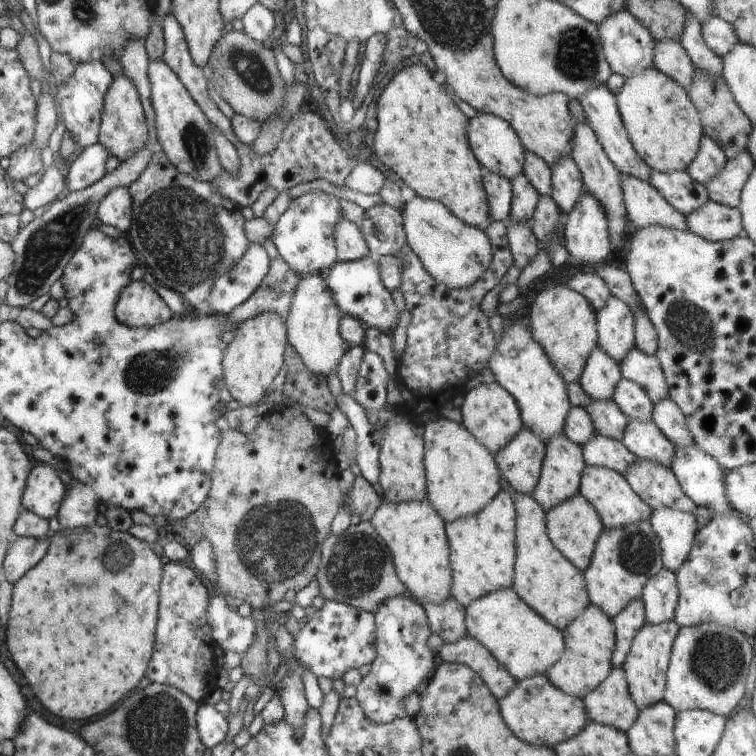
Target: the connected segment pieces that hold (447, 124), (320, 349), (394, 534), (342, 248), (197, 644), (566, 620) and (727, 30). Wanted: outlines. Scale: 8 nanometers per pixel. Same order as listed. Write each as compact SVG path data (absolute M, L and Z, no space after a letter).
M417 63L404 67L387 84L376 106L378 127L374 136L377 158L405 182L407 191L422 198L440 201L454 216L468 224L481 228L488 221L488 199L483 187L483 167L474 156L468 142L468 118L452 101L446 85L434 81L428 68Z
M329 271L318 272L314 276L304 276L298 279L285 322L288 345L296 349L308 372L316 376L324 376L324 378L337 374L340 359L347 351L344 348L344 340L339 327L342 314L326 286L328 274Z
M378 482L373 484L374 491L382 502L370 519L380 538L386 542L392 553L392 562L400 582L406 586L407 594L418 604L442 604L452 599L452 572L450 568L450 547L445 533L445 522L432 508L428 499L392 504L384 498L384 490Z
M346 219L340 220L334 228L334 240L337 248L337 262L356 262L371 256L363 234L356 224Z
M165 561L159 588L159 610L155 628L154 650L145 676L152 683L177 688L200 705L204 704L204 700L210 696L210 692L217 688L216 681L219 672L219 665L213 651L216 644L210 636L208 604L210 604L210 594L208 594L208 588L204 586L204 582L198 577L198 574L185 564Z
M504 476L501 477L500 484L502 489L512 494L516 510L516 558L512 586L514 592L546 622L563 631L590 606L584 574L572 566L550 542L545 512L534 497L512 490Z
M714 16L701 26L702 38L708 48L719 57L726 56L738 42L734 28L724 19Z

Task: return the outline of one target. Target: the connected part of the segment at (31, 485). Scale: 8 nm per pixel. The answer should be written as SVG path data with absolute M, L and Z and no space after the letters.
M37 462L26 478L21 504L26 510L46 520L60 514L68 489L50 465Z

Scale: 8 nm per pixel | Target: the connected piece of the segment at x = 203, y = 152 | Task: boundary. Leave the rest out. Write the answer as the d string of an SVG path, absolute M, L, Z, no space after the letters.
M163 60L149 61L148 80L150 80L151 101L155 114L156 140L162 146L166 158L170 160L170 164L174 164L178 168L178 172L191 176L200 182L213 183L222 174L223 168L220 164L216 146L214 146L214 136L212 136L210 121L196 102L192 100L178 76L166 66Z

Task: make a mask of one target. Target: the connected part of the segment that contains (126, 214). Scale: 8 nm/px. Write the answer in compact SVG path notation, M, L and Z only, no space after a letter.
M114 188L100 202L97 224L108 224L126 235L132 224L132 197L128 188Z

